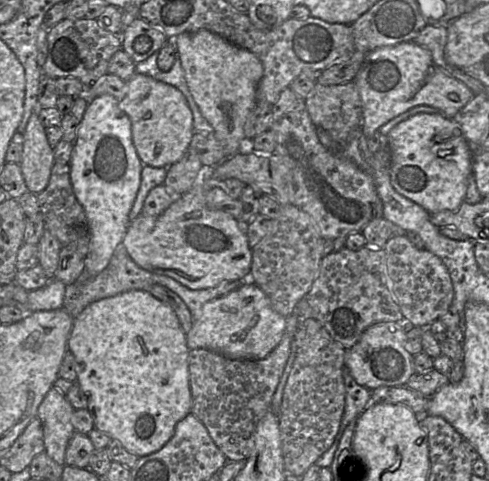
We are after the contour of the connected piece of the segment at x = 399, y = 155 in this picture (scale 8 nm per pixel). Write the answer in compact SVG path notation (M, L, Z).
M418 113L393 127L386 144L391 152L390 180L398 193L429 213L456 210L466 200L472 153L458 123L440 114Z

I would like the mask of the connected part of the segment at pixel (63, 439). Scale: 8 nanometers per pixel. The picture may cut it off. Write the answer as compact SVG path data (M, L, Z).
M51 387L40 403L36 417L41 421L43 426L45 452L58 464L65 464L65 452L67 444L75 432L72 424L72 414L74 407L68 402L66 397Z

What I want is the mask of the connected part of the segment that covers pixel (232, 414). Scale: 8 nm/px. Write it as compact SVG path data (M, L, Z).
M297 315L285 319L286 326L281 342L264 359L230 359L203 348L189 351L191 412L206 426L228 461L246 461L250 454L250 438L258 422L271 410L274 393L290 355L291 343L301 323Z

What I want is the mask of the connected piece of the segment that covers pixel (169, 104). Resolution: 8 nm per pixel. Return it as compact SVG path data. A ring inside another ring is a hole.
M135 73L126 83L126 94L119 100L119 108L131 121L132 141L137 155L144 165L155 168L167 168L181 159L189 148L194 132L193 116L185 96L174 86Z

